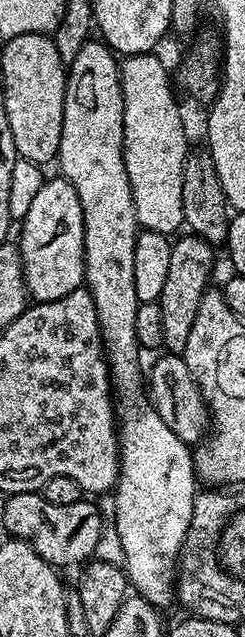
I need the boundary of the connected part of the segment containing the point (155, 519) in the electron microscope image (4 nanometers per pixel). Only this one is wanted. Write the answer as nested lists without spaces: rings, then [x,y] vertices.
[[[86,41],[83,48],[80,49],[80,53],[76,54],[76,59],[69,63],[66,76],[66,96],[63,98],[63,129],[60,132],[56,166],[58,165],[59,169],[62,170],[59,171],[61,178],[66,179],[72,185],[72,189],[76,189],[76,197],[80,197],[80,209],[84,213],[84,261],[86,262],[84,286],[87,291],[92,293],[92,301],[96,305],[96,317],[102,330],[102,345],[106,348],[106,366],[110,369],[110,385],[113,394],[116,396],[116,415],[120,420],[118,423],[118,481],[112,492],[112,498],[114,498],[112,526],[120,533],[120,545],[124,545],[124,570],[129,586],[137,594],[143,595],[154,607],[165,609],[170,602],[173,604],[176,599],[176,576],[180,570],[180,556],[182,554],[182,546],[186,540],[186,534],[188,533],[188,525],[192,521],[192,509],[194,508],[194,496],[196,494],[196,486],[194,487],[196,476],[194,474],[194,456],[191,448],[184,441],[180,441],[180,437],[176,437],[176,433],[172,433],[172,429],[168,429],[168,425],[164,425],[164,421],[160,421],[160,417],[154,412],[154,407],[151,405],[147,392],[144,390],[144,363],[142,367],[141,361],[138,360],[140,348],[136,341],[136,309],[139,302],[136,295],[135,254],[140,228],[136,217],[136,205],[132,201],[132,185],[128,181],[128,169],[124,165],[124,157],[122,156],[122,146],[124,145],[124,97],[120,89],[119,66],[120,63],[116,58],[115,52],[111,51],[101,41],[95,41],[95,43]]]

